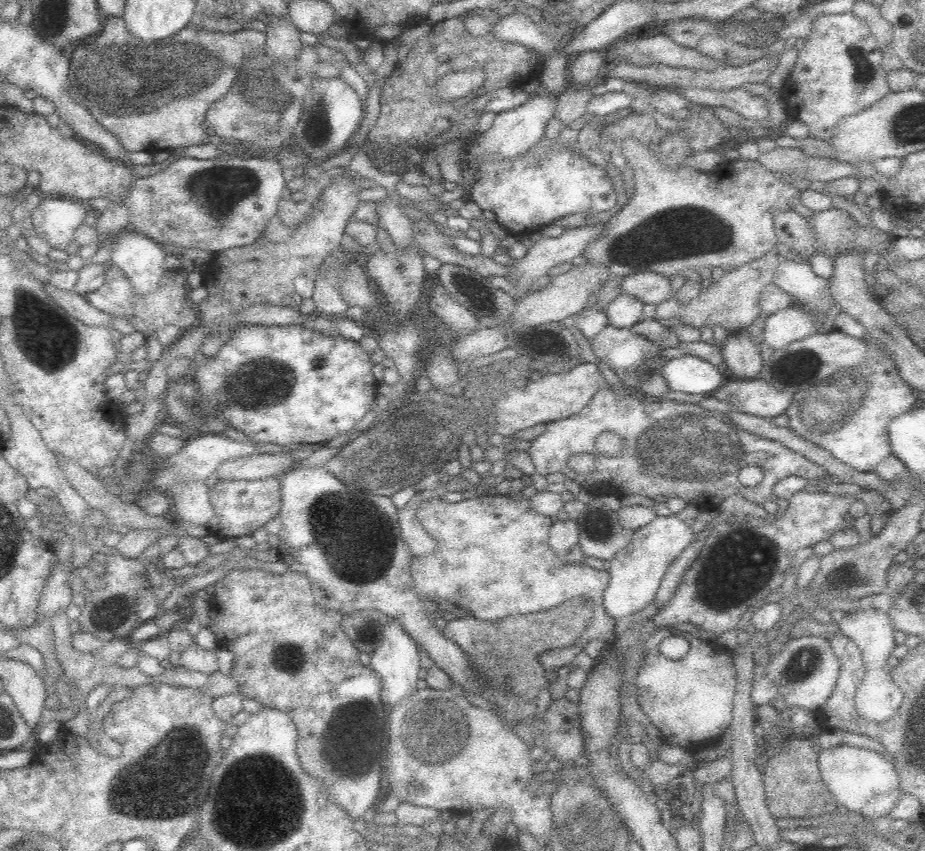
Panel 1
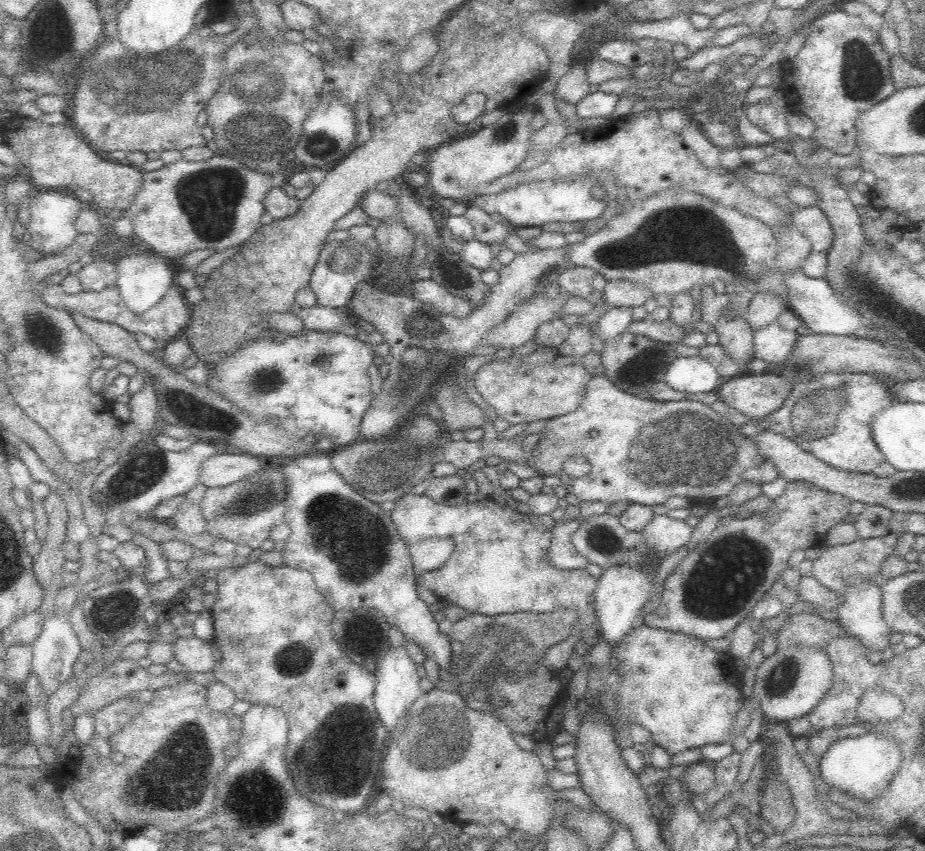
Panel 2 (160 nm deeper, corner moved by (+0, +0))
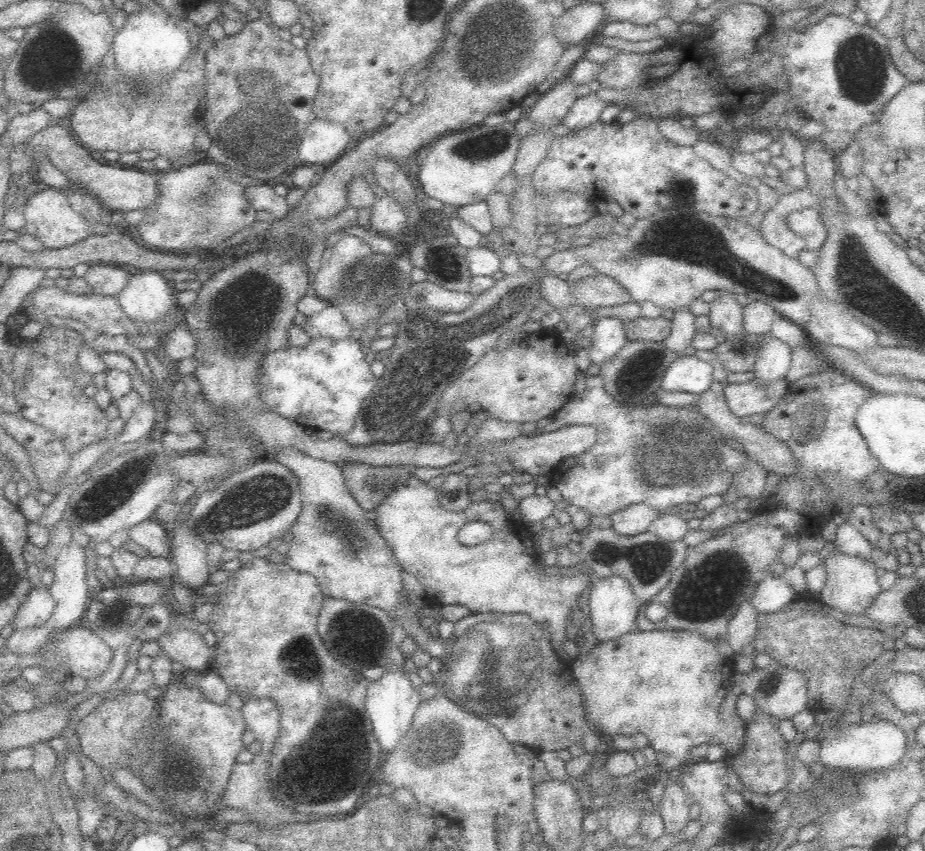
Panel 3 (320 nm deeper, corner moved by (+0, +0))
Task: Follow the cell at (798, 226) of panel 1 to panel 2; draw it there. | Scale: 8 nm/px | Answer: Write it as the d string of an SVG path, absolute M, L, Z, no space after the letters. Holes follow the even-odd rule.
M645 108L640 114L630 113L618 119L610 119L608 122L605 126L589 127L586 131L566 136L547 160L534 168L516 170L496 178L495 181L474 187L470 199L464 203L471 206L474 194L483 196L496 194L523 183L522 180L571 181L590 171L601 178L614 179L620 192L622 188L626 190L626 198L621 199L628 204L634 204L648 195L660 193L665 188L678 186L716 201L722 206L738 206L736 209L740 209L744 215L758 218L771 227L782 226L788 220L788 209L783 204L777 204L766 196L750 192L730 173L730 170L721 165L707 168L698 161L696 154L684 145L681 134L666 130L660 124L660 110Z

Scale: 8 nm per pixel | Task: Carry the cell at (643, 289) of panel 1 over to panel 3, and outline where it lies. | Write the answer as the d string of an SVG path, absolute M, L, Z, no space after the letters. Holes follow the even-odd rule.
M598 272L586 280L570 283L570 289L573 303L592 311L632 302L630 294L620 283Z

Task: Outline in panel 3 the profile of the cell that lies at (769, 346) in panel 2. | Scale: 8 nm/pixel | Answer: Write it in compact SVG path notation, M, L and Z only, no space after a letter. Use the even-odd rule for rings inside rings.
M771 332L766 333L752 370L758 383L767 385L775 380L784 379L790 365L791 351L788 343L772 336Z

